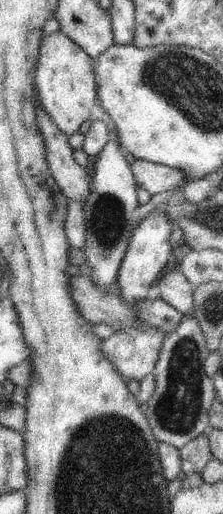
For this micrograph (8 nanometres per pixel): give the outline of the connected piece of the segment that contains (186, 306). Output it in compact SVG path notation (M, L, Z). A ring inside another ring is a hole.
M176 269L173 273L162 276L157 282L154 293L158 292L159 297L164 302L167 302L183 314L187 314L192 311L194 288L179 269Z

